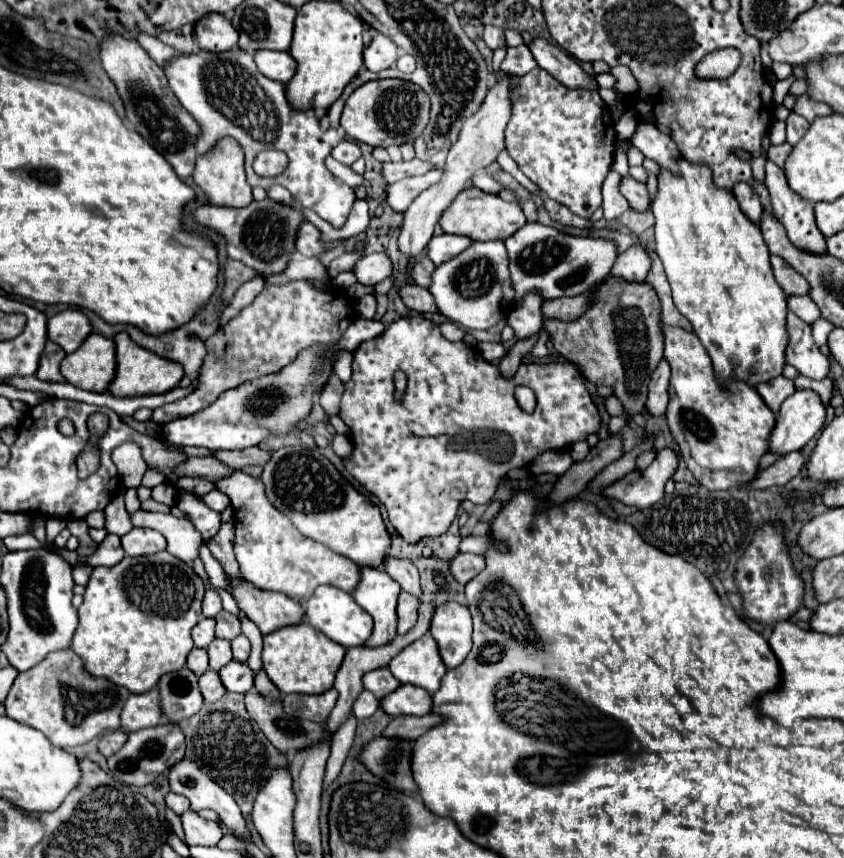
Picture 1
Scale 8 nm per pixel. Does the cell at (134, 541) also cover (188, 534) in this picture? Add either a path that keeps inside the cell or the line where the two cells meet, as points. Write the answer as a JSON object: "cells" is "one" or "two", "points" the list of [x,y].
{"cells":"two","points":[[134,528],[143,527],[159,531],[166,538],[167,550]]}

